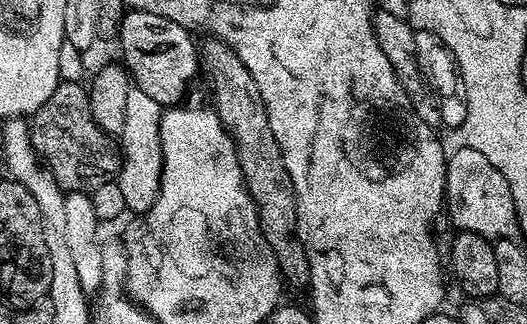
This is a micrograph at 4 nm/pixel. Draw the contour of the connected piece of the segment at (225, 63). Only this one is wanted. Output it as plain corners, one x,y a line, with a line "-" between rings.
207,39
198,46
197,52
201,58
202,68
207,69
211,76
211,89
215,92
213,108
219,114
221,123
227,128
227,133
233,139
235,150
239,156
239,166
243,172
243,181
247,185
247,191
251,200
255,203
255,214
259,217
259,226
263,232
265,243
273,251
277,259
279,275
288,286
295,289
306,290
311,283
309,271
309,259
303,250
303,244
297,235
297,195
293,191
293,179
289,179
289,171
285,171
285,159
281,155
281,147
277,143
273,131
269,131
269,115
265,115
265,103
261,103
261,91
257,91
257,83
253,75
249,75
249,67
237,59
237,55
225,42
218,39

